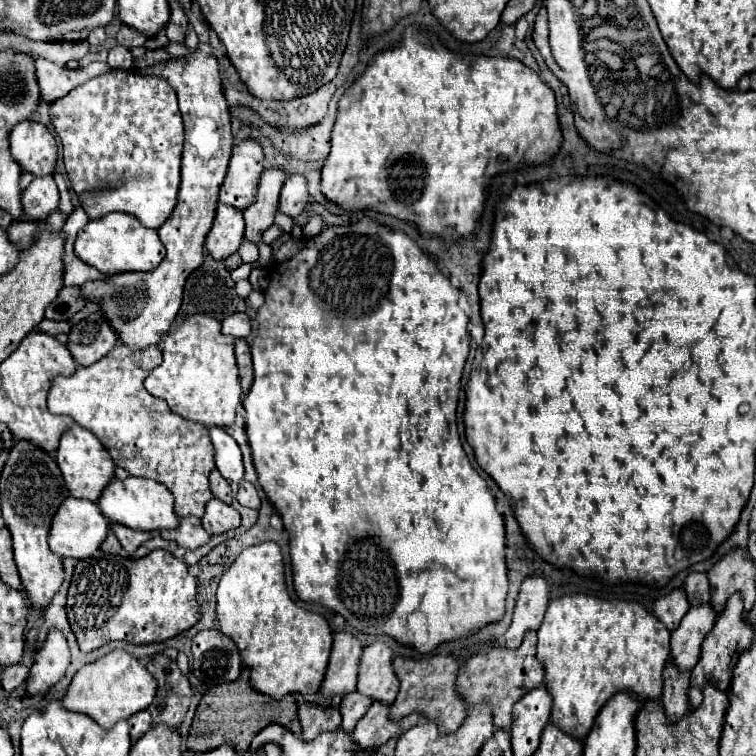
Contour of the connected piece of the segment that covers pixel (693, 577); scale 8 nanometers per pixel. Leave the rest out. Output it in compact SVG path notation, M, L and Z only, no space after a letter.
M691 573L685 581L685 593L691 605L703 605L709 601L709 581L705 573Z

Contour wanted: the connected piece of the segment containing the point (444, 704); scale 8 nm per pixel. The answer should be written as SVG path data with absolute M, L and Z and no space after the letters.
M445 653L429 659L417 659L417 661L407 657L395 657L393 667L395 667L395 675L401 681L401 691L395 699L395 705L391 705L391 711L389 711L391 719L397 721L417 711L417 713L423 713L427 719L437 721L439 733L443 735L449 735L455 729L459 729L461 721L467 715L467 707L465 707L465 701L455 691L455 677L459 669L459 663L455 657Z

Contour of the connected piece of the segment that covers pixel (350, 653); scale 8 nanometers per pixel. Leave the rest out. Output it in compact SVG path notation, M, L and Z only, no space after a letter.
M335 633L329 665L327 665L325 679L319 689L323 697L349 695L355 691L361 651L363 651L363 645L359 643L355 635Z

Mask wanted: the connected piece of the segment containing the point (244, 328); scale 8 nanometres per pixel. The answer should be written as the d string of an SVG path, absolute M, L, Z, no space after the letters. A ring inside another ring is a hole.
M235 313L223 321L223 333L233 337L247 337L251 333L251 321L245 313Z

